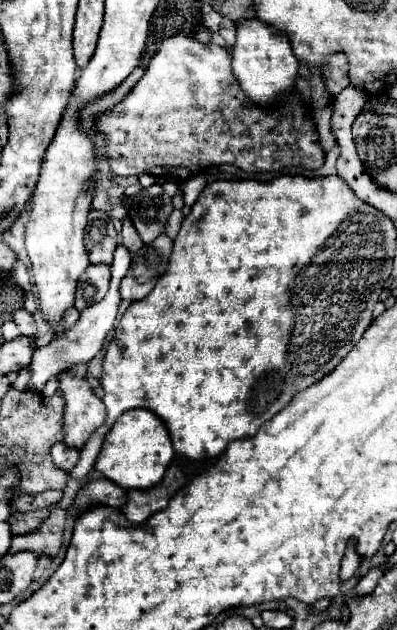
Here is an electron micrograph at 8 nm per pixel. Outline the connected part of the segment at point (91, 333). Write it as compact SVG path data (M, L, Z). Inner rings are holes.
M121 244L121 246L117 246L117 250L115 250L115 260L113 260L113 264L111 264L111 288L109 288L107 296L105 296L101 302L95 302L93 306L85 308L73 328L59 332L53 342L49 342L47 346L35 350L33 362L31 362L31 366L29 366L31 380L29 380L29 384L27 384L27 390L37 390L37 392L41 392L41 390L45 388L47 380L59 376L61 372L67 372L71 366L89 362L89 360L103 348L105 336L107 336L107 332L113 328L113 322L115 322L115 316L117 316L117 308L119 308L119 302L121 302L121 298L119 298L119 282L121 282L121 278L127 274L129 266L131 266L131 254L129 254L129 250Z

